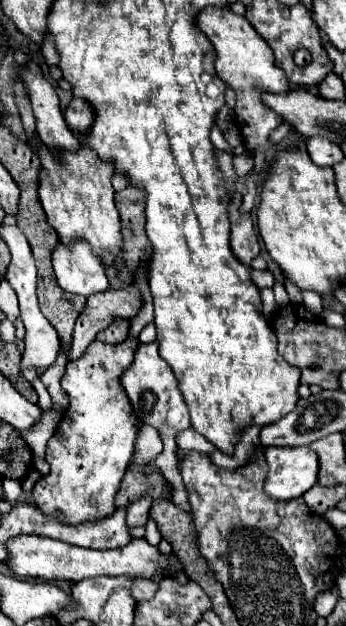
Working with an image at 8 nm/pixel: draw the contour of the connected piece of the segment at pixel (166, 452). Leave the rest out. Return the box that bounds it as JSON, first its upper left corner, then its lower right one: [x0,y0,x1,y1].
[121,342,191,514]

